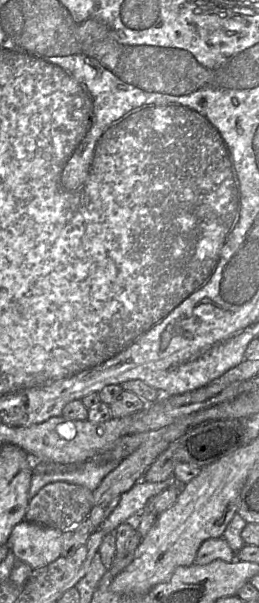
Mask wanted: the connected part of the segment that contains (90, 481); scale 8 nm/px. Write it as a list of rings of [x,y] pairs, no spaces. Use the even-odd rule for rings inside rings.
[[[88,460],[72,470],[53,473],[33,472],[28,498],[29,500],[33,498],[43,486],[51,482],[69,482],[84,486],[94,492],[105,476],[112,472],[119,463],[118,461]]]

